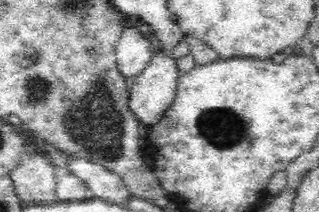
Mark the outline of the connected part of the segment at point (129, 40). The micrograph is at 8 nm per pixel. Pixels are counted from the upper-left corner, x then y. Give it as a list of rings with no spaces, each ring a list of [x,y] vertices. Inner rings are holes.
[[[125,28],[118,41],[115,68],[128,82],[141,75],[154,58],[149,42],[135,28]]]

